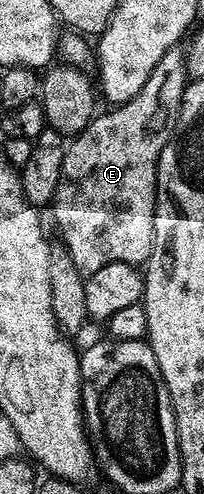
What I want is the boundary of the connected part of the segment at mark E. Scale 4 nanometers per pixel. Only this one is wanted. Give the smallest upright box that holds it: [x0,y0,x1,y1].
[52,47,188,275]

